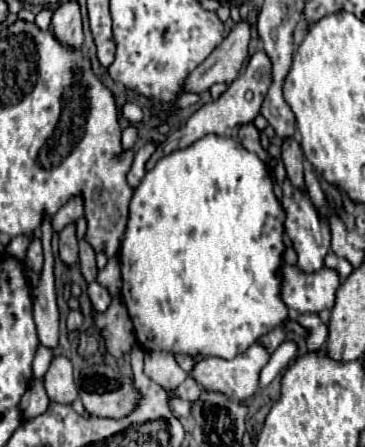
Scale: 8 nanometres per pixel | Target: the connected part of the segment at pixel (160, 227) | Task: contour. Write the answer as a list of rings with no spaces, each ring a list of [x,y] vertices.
[[[220,135],[204,137],[202,141],[196,141],[194,145],[186,149],[178,149],[158,161],[158,165],[146,173],[142,183],[134,189],[132,201],[130,201],[130,217],[124,233],[124,241],[120,247],[120,267],[122,267],[122,299],[126,303],[128,315],[134,323],[138,345],[146,351],[170,351],[170,353],[188,353],[192,357],[204,355],[204,357],[222,357],[232,359],[240,353],[244,353],[250,345],[254,345],[262,335],[272,331],[276,325],[284,323],[288,319],[288,309],[282,305],[282,299],[278,297],[278,265],[282,261],[282,207],[274,195],[274,185],[268,173],[268,167],[260,161],[256,153],[250,153],[242,147],[240,141]]]

